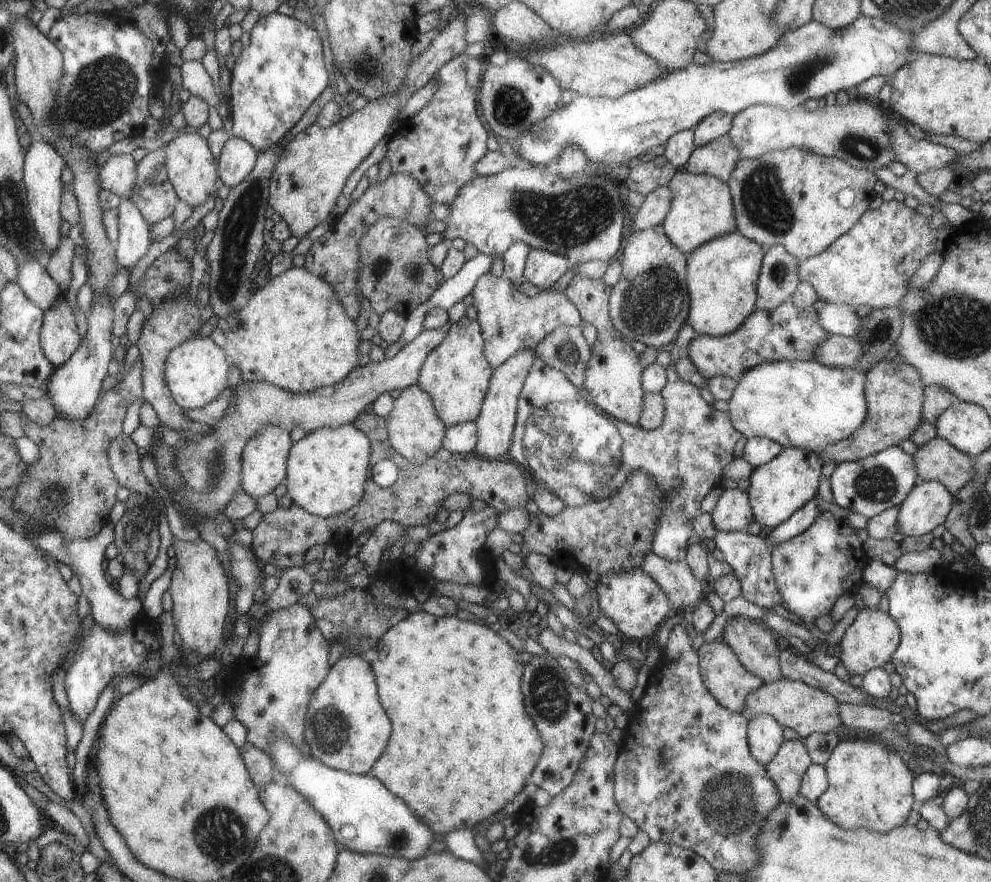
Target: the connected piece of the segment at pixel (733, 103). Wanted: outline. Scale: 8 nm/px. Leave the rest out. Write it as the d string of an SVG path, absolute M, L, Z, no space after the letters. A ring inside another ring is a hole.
M858 17L851 25L843 29L830 30L817 22L810 21L799 26L793 31L786 31L779 38L774 49L767 50L764 54L730 62L710 62L707 64L690 63L680 70L667 71L659 74L658 78L629 90L626 94L616 98L589 97L573 95L572 100L555 109L546 118L533 122L525 130L513 138L512 146L520 162L524 166L539 164L548 167L555 158L562 156L566 149L577 146L587 162L598 165L599 170L607 172L610 168L629 164L629 160L637 154L649 152L649 148L656 148L657 144L665 144L685 129L694 129L703 118L709 114L723 112L733 117L747 106L755 104L769 104L779 108L792 108L802 106L807 99L820 99L827 94L834 95L840 90L853 89L860 82L872 76L884 76L886 79L893 76L895 70L900 70L910 57L913 45L912 34L899 30L893 24L883 22L881 18Z

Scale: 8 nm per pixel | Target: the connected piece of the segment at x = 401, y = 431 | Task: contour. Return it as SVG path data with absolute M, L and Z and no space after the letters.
M417 384L407 386L393 400L393 408L389 410L385 420L389 446L411 463L421 464L427 458L433 457L435 451L442 448L446 424L438 418L433 400Z

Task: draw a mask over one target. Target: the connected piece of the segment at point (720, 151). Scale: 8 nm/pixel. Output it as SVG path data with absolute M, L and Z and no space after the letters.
M726 133L694 148L684 170L690 174L705 174L726 182L737 162L737 148L731 146L731 140Z

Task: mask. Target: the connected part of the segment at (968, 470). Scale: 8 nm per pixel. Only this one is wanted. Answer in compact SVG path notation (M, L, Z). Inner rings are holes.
M935 436L911 454L919 481L936 481L950 494L957 493L971 479L974 458L955 450L945 439Z

